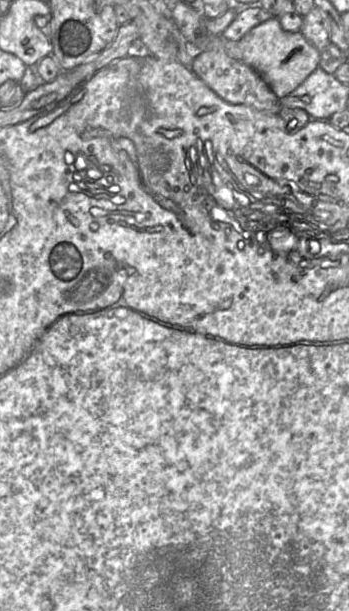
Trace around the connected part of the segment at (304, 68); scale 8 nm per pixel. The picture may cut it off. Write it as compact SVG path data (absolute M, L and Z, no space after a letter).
M271 18L252 28L238 42L241 62L252 67L281 99L295 90L316 68L321 53L300 32L286 32L278 18Z

